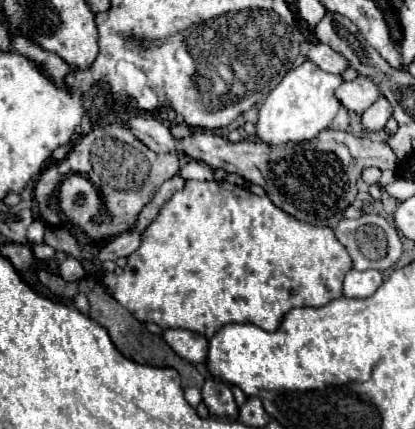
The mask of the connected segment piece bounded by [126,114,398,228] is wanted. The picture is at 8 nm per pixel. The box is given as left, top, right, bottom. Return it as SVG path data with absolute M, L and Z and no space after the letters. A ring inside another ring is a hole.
M152 114L132 116L128 122L134 136L138 136L154 152L184 152L186 156L206 162L212 168L224 168L242 176L244 180L262 186L270 200L292 214L298 220L312 222L314 226L334 228L346 206L356 198L356 182L366 166L378 166L380 170L394 170L398 164L396 154L384 140L358 138L350 132L322 130L314 140L288 142L270 146L256 140L230 142L210 132L194 132L194 136L176 140L170 130Z

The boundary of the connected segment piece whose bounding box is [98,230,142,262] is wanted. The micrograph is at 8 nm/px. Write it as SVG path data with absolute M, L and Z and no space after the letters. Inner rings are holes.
M128 230L124 234L118 234L110 244L106 244L98 252L98 260L106 262L106 260L118 260L122 256L130 256L134 250L138 250L140 242L142 242L142 234L136 230Z

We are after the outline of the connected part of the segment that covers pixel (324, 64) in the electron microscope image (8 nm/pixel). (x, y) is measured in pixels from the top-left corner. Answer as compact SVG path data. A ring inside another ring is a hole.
M312 44L306 58L312 60L314 64L318 64L326 72L342 74L350 68L350 62L346 62L346 58L342 58L342 54L338 54L336 50L332 50L326 44Z

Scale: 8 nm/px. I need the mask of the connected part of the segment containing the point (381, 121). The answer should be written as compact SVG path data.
M380 98L376 100L364 114L362 114L362 124L366 130L370 132L378 132L386 126L388 118L392 116L392 106L386 98Z

